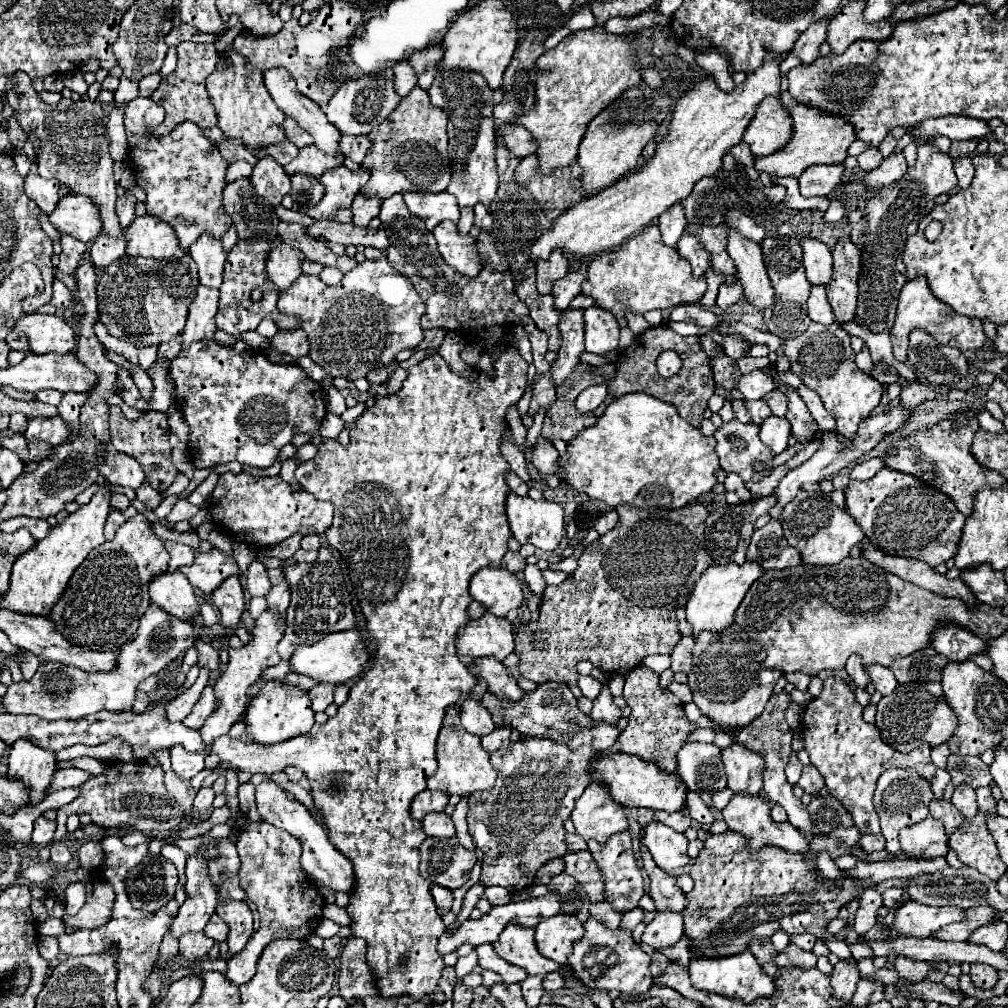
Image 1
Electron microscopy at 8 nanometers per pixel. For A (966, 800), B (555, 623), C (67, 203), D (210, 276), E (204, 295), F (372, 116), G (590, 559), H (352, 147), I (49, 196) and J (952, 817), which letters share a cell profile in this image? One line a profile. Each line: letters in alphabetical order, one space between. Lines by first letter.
A
B G
C
D
E
F
H
I
J

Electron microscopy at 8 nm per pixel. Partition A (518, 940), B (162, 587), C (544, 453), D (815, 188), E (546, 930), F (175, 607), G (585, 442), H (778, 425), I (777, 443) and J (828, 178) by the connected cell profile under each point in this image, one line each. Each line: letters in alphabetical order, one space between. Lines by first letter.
A
B F
C
D J
E
G
H I

